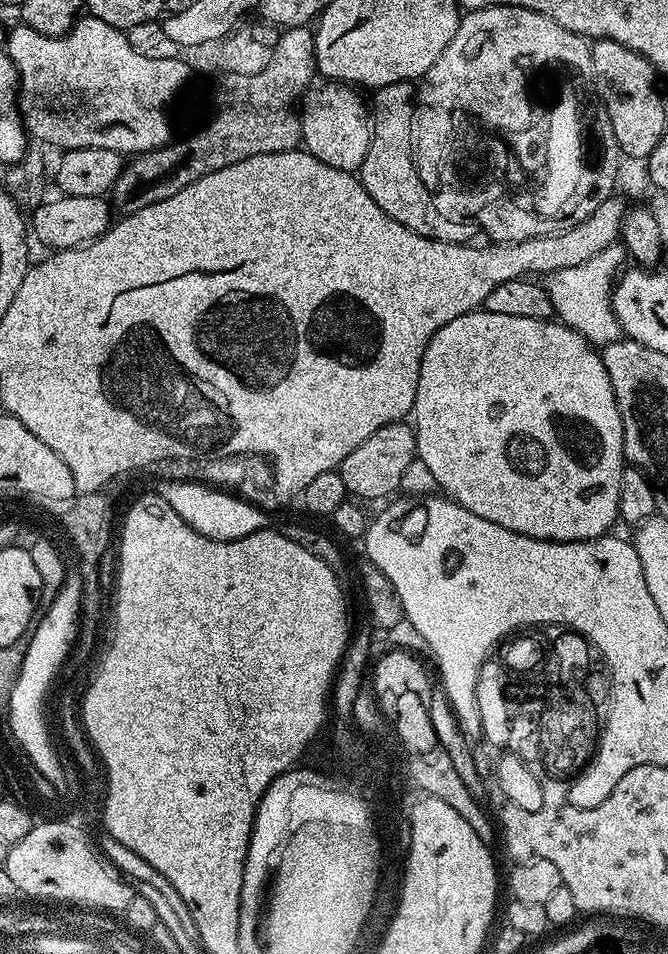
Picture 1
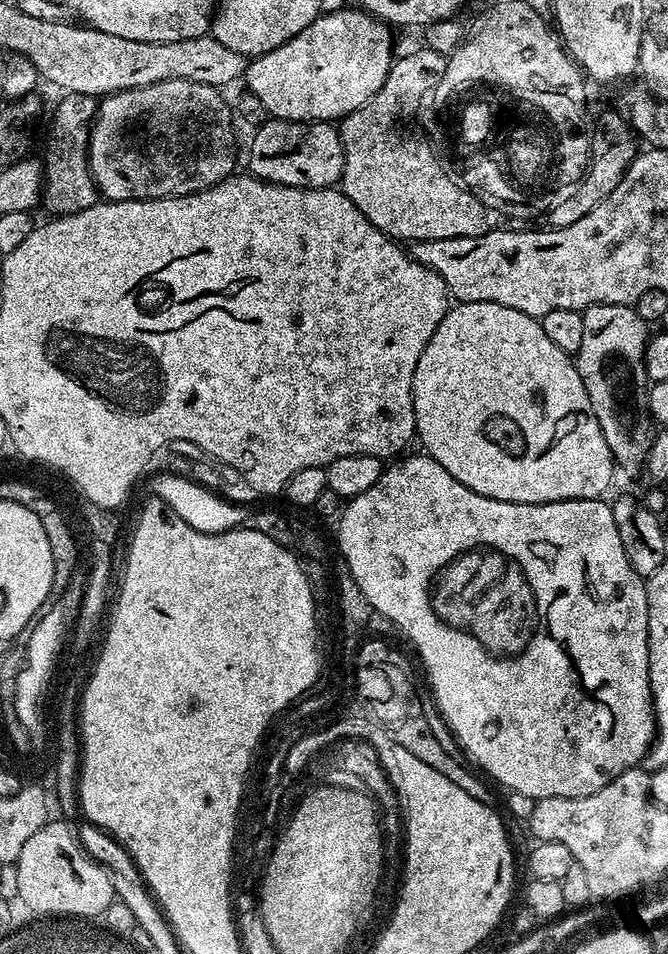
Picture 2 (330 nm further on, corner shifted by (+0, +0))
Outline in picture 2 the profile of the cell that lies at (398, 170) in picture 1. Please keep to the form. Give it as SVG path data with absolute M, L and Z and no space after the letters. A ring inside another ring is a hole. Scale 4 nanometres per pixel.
M427 46L406 53L401 60L400 57L393 59L386 82L382 82L380 89L363 106L343 117L338 124L340 141L344 147L344 172L340 176L342 191L350 198L350 202L354 202L354 206L358 206L358 210L362 210L362 214L366 214L371 224L397 242L474 238L490 228L488 216L484 213L485 201L448 175L433 145L421 135L416 125L421 111L420 99L433 91L442 74L446 74L447 65L448 56L445 53Z

